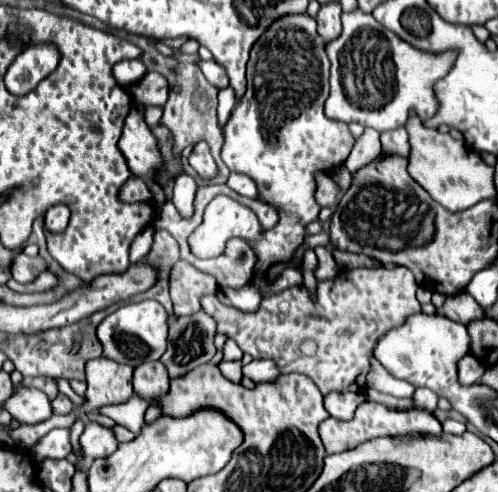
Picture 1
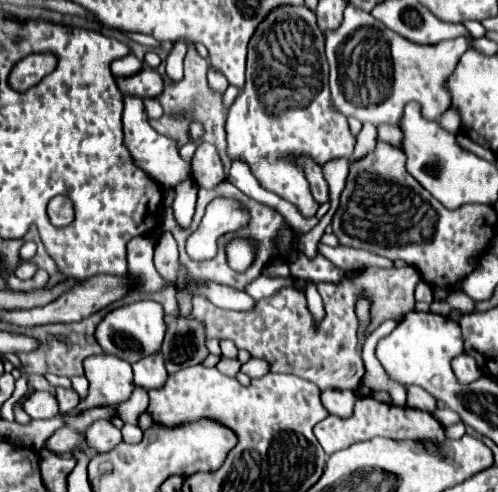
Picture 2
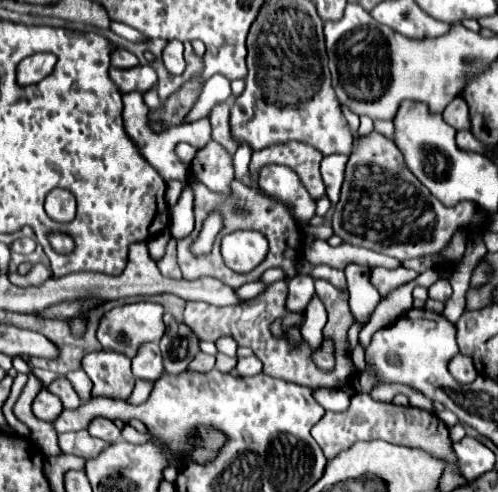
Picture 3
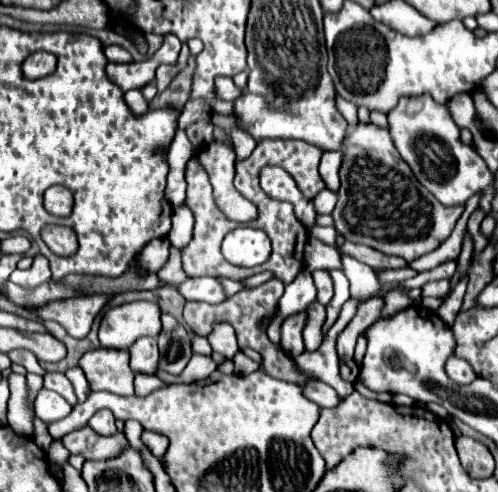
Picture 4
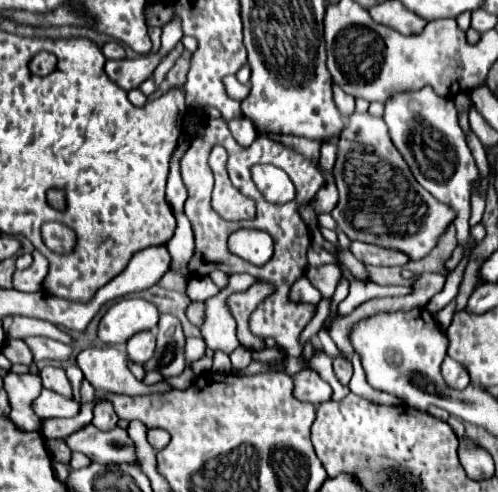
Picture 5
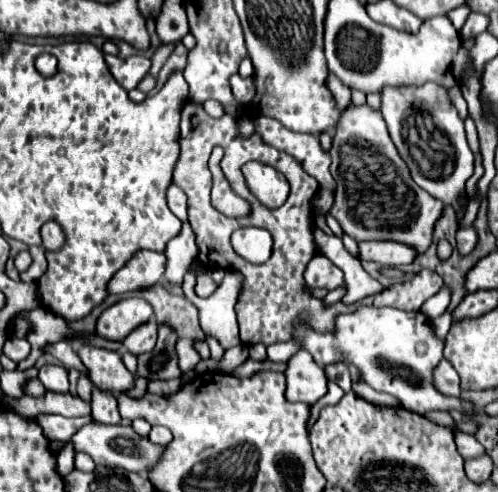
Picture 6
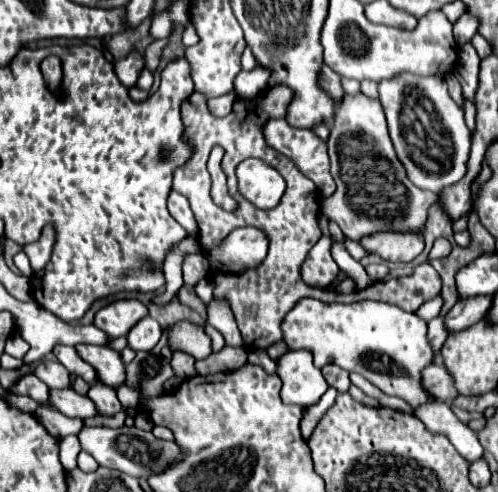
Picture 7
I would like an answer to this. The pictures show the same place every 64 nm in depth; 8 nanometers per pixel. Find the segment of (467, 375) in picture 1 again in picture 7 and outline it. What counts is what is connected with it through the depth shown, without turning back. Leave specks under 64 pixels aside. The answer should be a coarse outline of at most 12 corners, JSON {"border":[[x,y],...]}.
{"border":[[440,362],[424,370],[424,388],[444,402],[458,396],[454,378]]}

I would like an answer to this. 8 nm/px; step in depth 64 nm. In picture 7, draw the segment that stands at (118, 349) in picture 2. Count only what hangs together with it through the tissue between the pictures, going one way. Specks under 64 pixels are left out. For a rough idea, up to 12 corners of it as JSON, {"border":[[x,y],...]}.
{"border":[[136,298],[104,306],[94,324],[120,338],[144,316],[146,304]]}

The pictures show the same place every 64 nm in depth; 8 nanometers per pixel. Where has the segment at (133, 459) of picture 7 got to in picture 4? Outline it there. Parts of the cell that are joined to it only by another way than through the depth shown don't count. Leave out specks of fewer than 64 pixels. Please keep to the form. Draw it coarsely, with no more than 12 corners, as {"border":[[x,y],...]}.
{"border":[[92,428],[62,436],[70,454],[108,460],[126,448],[124,434],[100,436]]}

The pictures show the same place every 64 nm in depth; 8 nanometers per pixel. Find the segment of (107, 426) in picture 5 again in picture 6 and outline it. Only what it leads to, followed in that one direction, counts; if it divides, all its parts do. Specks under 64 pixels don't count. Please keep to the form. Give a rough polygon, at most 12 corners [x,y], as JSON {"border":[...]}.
{"border":[[92,392],[92,418],[98,424],[120,424],[116,398]]}

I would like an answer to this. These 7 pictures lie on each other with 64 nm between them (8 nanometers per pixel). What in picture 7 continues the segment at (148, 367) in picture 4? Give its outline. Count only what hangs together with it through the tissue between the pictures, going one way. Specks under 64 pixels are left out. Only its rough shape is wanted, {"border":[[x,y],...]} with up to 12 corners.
{"border":[[146,316],[128,334],[134,352],[152,350],[162,336],[160,324]]}

